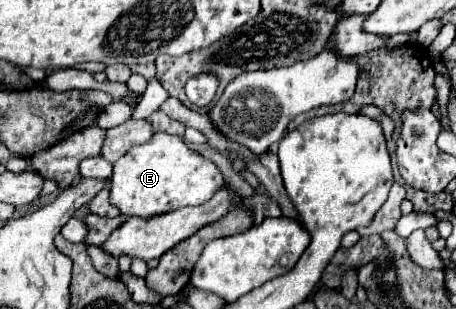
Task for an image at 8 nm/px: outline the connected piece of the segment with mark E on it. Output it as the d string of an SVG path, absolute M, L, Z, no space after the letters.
M154 134L148 142L132 146L114 164L110 184L110 204L124 216L150 218L160 216L184 206L198 206L208 202L214 192L220 190L224 178L222 172L210 160L188 150L188 146L170 134Z

